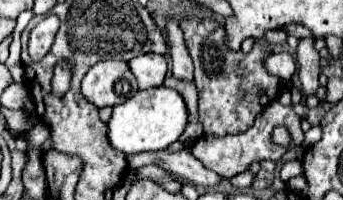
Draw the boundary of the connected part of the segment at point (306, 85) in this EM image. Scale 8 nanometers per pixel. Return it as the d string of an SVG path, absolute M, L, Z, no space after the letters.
M303 37L299 39L297 45L297 63L299 63L299 81L301 81L301 91L303 95L311 95L311 93L321 93L321 85L319 85L319 53L313 45L315 41L311 37Z

